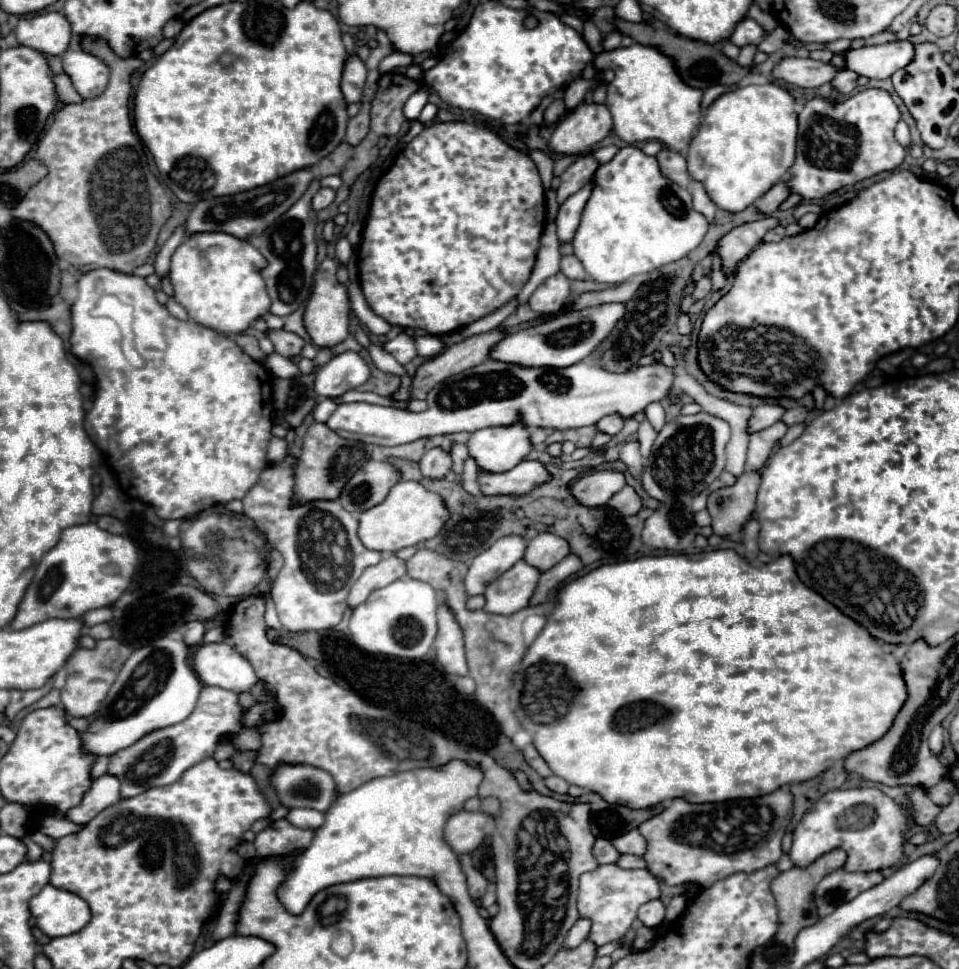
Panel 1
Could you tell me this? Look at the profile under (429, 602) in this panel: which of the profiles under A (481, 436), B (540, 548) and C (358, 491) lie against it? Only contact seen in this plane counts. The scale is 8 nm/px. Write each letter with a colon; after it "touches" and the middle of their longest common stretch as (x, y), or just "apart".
A: apart
B: apart
C: apart

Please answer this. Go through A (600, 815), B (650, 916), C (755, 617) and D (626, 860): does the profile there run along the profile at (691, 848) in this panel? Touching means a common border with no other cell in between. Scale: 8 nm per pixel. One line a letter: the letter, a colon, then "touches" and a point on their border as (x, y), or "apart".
A: touches (644, 821)
B: apart
C: touches (725, 800)
D: touches (645, 861)

